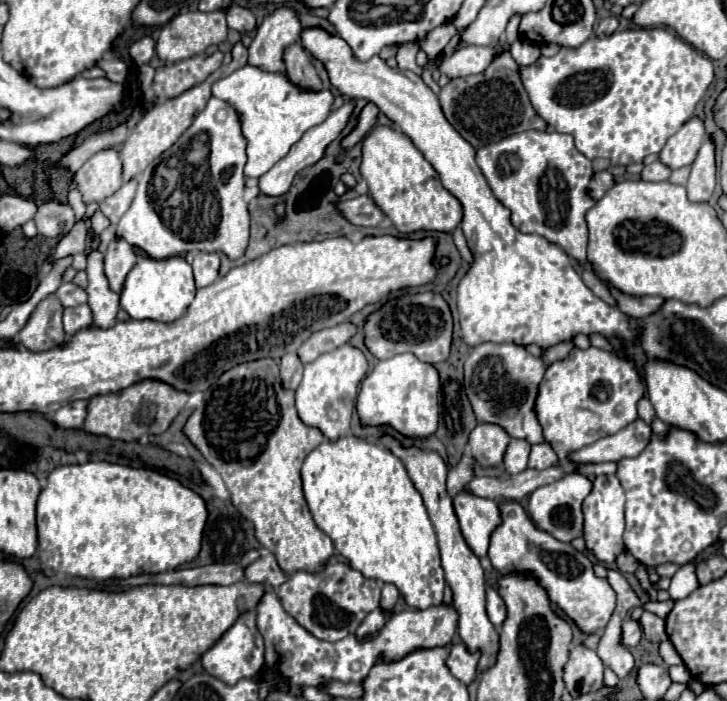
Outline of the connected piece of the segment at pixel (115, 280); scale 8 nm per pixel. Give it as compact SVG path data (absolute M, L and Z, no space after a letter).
M116 236L108 244L108 250L104 256L104 274L108 276L110 288L114 292L122 290L124 276L132 270L132 266L136 264L136 258L138 256L134 254L134 248L122 236Z

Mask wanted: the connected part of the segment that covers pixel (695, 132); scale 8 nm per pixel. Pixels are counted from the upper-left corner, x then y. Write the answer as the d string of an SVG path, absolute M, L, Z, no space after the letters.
M692 116L662 148L660 152L660 160L664 164L668 164L672 170L688 166L694 162L698 148L702 146L702 138L704 138L704 120L698 116Z

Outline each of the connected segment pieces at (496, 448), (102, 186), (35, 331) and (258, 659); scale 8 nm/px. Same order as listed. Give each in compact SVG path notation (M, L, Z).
M478 422L468 440L470 454L480 466L500 464L504 456L504 448L508 446L508 440L510 436L498 424Z
M106 148L94 154L78 172L76 172L78 190L84 196L84 202L102 202L122 184L122 158L116 148Z
M54 294L44 298L28 318L26 326L18 332L20 344L32 352L42 352L62 344L66 340L66 332L62 328L62 312L64 306Z
M248 610L238 616L238 620L220 636L220 640L202 654L202 666L208 674L224 680L226 684L236 684L240 678L256 678L264 668L264 638L256 628L256 612Z

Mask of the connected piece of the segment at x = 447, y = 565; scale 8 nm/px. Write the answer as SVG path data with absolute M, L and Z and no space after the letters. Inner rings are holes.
M384 434L378 442L386 448L390 448L402 460L410 480L414 482L416 490L424 498L424 506L430 514L430 520L432 520L436 536L438 536L438 548L440 548L440 556L442 556L444 576L446 576L446 580L454 592L454 606L460 614L458 632L460 632L460 636L462 636L462 640L470 652L476 652L476 650L482 652L482 658L480 658L480 672L482 672L484 668L488 668L488 664L494 664L494 660L496 660L498 632L494 630L492 622L488 620L486 608L484 608L484 602L486 602L486 598L484 598L484 570L480 566L478 556L464 542L464 536L458 528L458 520L456 520L456 514L452 508L452 500L446 494L446 472L448 472L448 468L436 452L426 452L418 446L402 446L402 442L390 434Z

